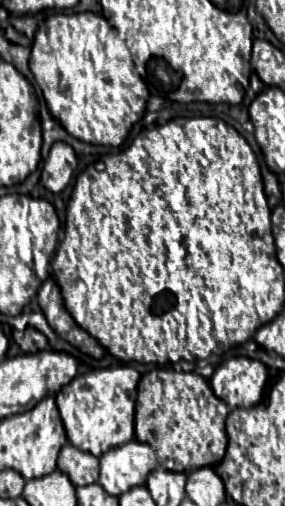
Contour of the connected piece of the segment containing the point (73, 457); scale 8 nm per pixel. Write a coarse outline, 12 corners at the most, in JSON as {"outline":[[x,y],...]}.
{"outline":[[71,443],[57,469],[73,485],[99,479],[99,459]]}

